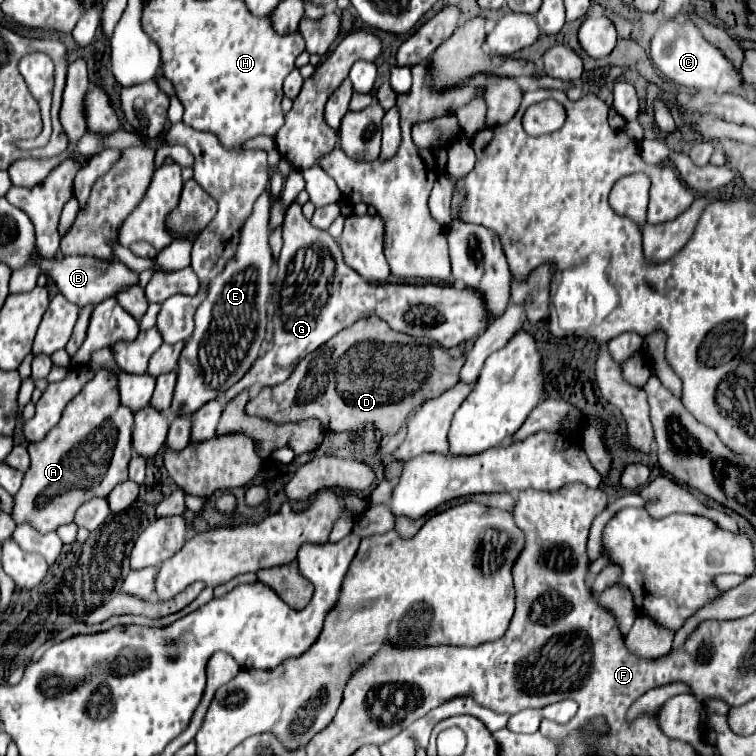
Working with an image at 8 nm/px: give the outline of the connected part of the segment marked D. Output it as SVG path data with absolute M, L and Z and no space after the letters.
M370 316L344 328L340 334L322 344L316 352L300 360L292 376L284 384L274 388L262 388L254 398L248 400L246 414L264 418L274 424L290 424L314 418L322 424L322 428L350 434L358 434L360 430L364 430L366 424L372 424L376 426L376 432L386 438L398 434L404 420L412 412L416 412L426 400L432 400L452 388L458 382L458 372L464 362L466 356L452 358L444 348L426 348L418 338L394 332L384 320Z

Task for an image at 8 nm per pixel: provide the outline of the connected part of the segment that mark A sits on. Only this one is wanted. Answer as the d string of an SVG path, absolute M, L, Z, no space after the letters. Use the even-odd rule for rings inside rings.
M100 370L78 396L68 402L62 412L60 422L52 428L44 440L28 444L30 454L30 468L24 472L24 482L20 492L14 496L16 506L12 518L16 522L32 522L36 530L42 534L56 530L62 524L70 524L74 520L74 512L90 498L108 496L110 490L128 480L128 462L132 458L132 422L134 414L120 404L116 378L106 370Z

